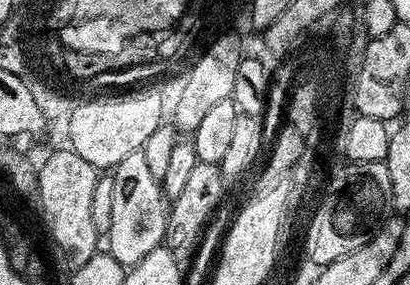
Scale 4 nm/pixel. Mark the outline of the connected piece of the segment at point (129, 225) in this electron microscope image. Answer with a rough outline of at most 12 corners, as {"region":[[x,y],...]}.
{"region":[[141,149],[111,177],[107,252],[124,268],[164,243],[171,202]]}

